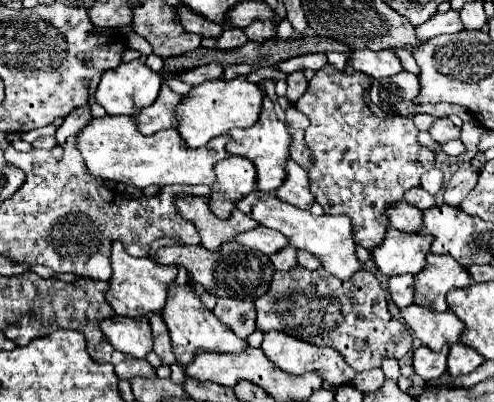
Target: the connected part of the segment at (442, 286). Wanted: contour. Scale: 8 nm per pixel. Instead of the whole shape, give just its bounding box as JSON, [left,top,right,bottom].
[415,253,471,311]

